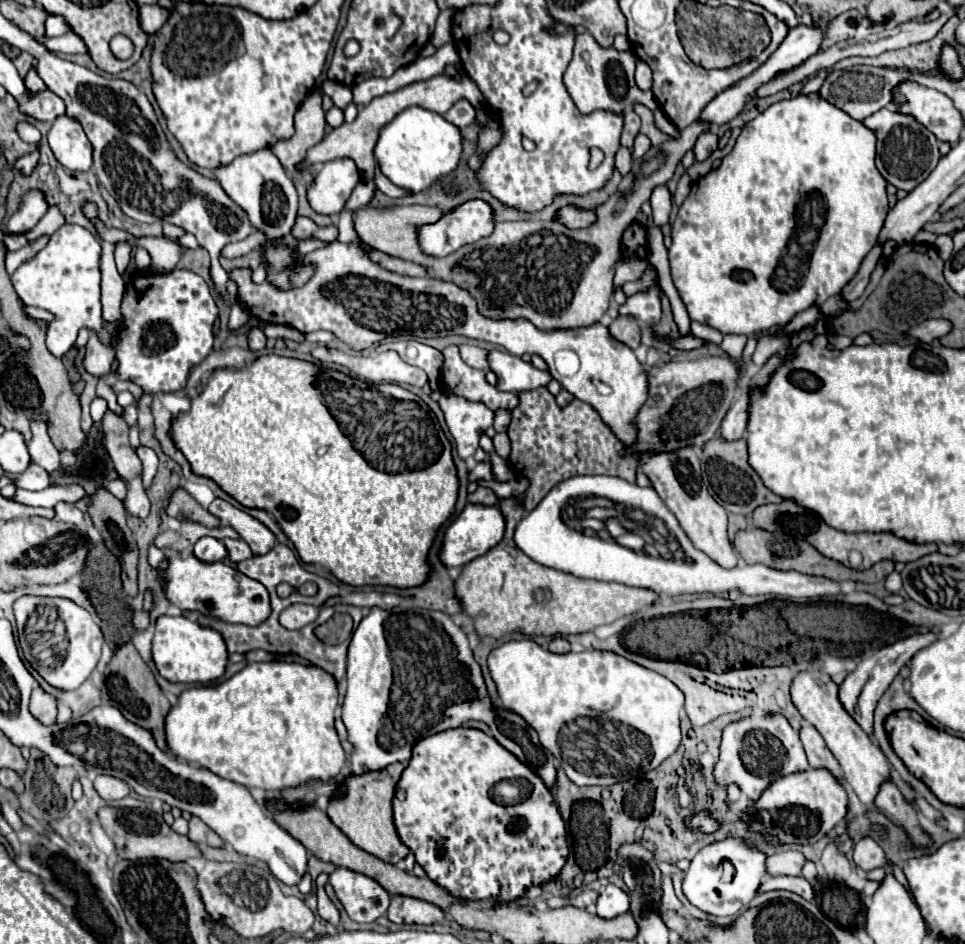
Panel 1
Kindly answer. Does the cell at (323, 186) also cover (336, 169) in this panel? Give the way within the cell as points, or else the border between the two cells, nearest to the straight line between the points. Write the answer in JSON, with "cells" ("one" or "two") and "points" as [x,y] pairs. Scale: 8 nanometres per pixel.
{"cells":"one","points":[[327,177]]}

